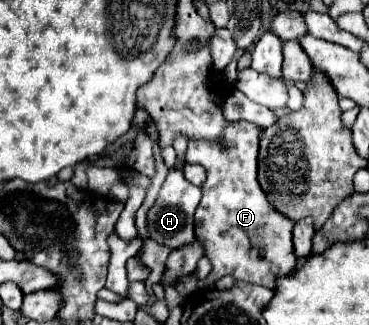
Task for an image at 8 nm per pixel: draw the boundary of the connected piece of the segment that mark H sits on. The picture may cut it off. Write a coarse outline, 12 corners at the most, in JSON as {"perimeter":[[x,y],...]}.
{"perimeter":[[171,169],[147,211],[149,239],[169,249],[195,241],[201,187]]}

